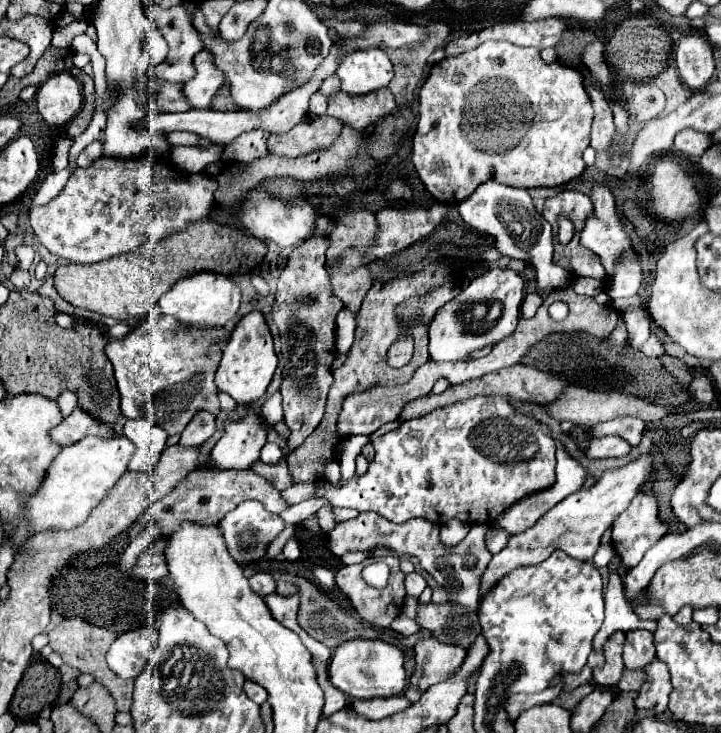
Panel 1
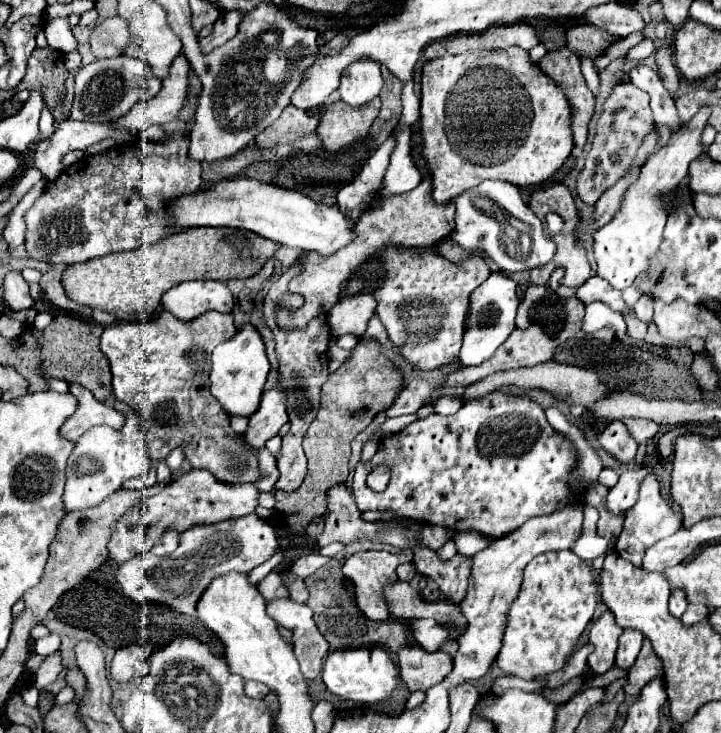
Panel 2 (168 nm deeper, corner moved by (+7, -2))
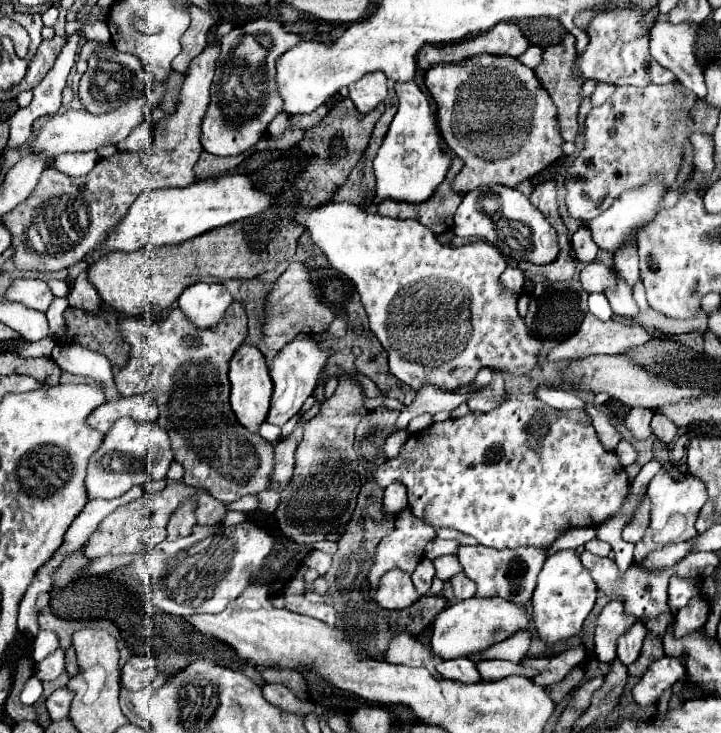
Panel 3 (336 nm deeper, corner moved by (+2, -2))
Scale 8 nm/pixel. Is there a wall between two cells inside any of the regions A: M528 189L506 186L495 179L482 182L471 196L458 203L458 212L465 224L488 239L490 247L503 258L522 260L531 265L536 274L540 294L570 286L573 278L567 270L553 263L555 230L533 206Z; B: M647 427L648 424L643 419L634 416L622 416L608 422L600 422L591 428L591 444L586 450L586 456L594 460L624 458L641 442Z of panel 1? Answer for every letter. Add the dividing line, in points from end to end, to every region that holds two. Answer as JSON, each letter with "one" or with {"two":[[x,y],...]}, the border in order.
{"A":"one","B":{"two":[[592,437],[607,434],[619,435],[633,446]]}}

